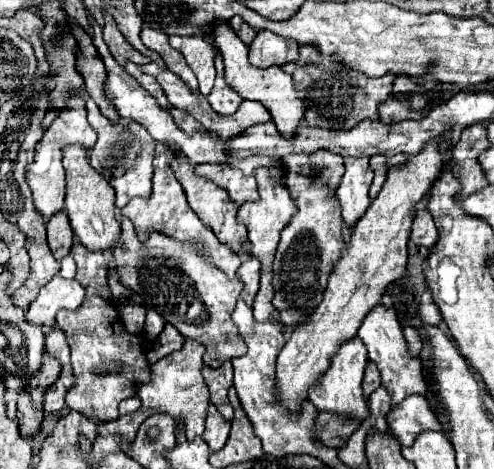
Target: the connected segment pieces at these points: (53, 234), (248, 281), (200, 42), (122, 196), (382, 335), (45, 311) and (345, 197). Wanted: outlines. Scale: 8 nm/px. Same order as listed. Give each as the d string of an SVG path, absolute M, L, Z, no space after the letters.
M58 213L54 215L50 221L48 221L48 245L50 245L50 251L52 255L60 261L64 259L72 245L74 245L74 233L72 233L72 227L70 227L70 221L66 217L66 213Z
M248 257L242 267L238 269L236 273L240 277L240 281L244 283L244 289L242 289L242 299L252 307L254 303L254 297L258 293L258 287L260 287L260 261L256 257Z
M172 35L170 45L182 51L182 55L188 61L190 69L198 77L200 93L208 95L212 85L214 85L214 77L216 77L216 69L214 69L216 51L214 51L214 47L200 35L194 35L194 37Z
M136 121L128 123L128 129L140 139L140 155L136 157L136 163L122 175L110 181L110 185L116 191L116 207L122 209L132 197L148 197L152 193L152 157L154 157L154 145L156 141L150 137L146 127L142 127Z
M382 303L376 305L362 321L358 329L358 337L368 347L368 359L376 363L378 371L382 373L382 383L392 393L392 405L398 405L404 397L414 393L424 395L426 383L422 379L422 363L418 357L410 357L408 353L406 341L402 337L402 325L396 317L396 309L388 309Z
M56 275L48 285L40 289L40 295L30 305L26 319L36 325L52 327L60 309L76 311L84 301L84 287L76 279L64 279Z
M344 157L344 177L340 181L340 187L336 191L336 197L342 207L344 221L354 227L354 223L364 215L364 211L370 205L368 189L372 183L372 169L368 165L368 159L356 159L356 157Z

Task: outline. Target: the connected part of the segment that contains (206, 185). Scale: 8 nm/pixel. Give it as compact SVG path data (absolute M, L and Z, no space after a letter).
M180 159L180 161L172 163L170 167L172 167L176 179L180 181L180 185L184 187L190 207L192 207L194 213L214 231L214 235L218 237L218 241L224 243L226 247L230 247L232 251L236 251L238 255L248 255L246 227L244 227L242 223L238 223L238 207L236 207L236 203L232 203L228 191L224 191L222 187L218 187L218 185L212 183L210 179L204 179L204 177L194 175L194 167L192 167L186 159Z

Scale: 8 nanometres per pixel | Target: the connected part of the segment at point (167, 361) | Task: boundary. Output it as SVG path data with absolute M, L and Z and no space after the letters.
M184 339L184 345L180 351L174 351L166 357L162 357L158 363L152 365L152 379L150 383L138 387L138 397L142 401L142 411L154 409L158 413L168 413L174 417L176 427L184 429L184 435L188 441L204 433L204 419L208 409L210 394L202 377L202 353L206 348L194 339Z

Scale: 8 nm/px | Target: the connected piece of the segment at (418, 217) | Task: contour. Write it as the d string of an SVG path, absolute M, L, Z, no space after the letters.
M422 199L422 203L418 205L416 213L414 213L414 223L412 223L412 233L410 233L410 241L416 245L424 245L428 249L432 249L438 241L438 229L432 221L432 217L426 211L426 203L428 199Z

